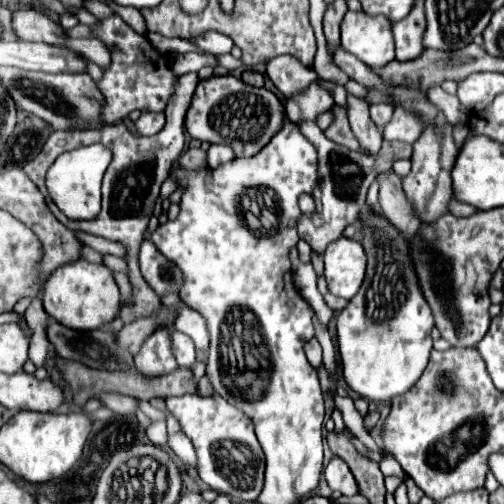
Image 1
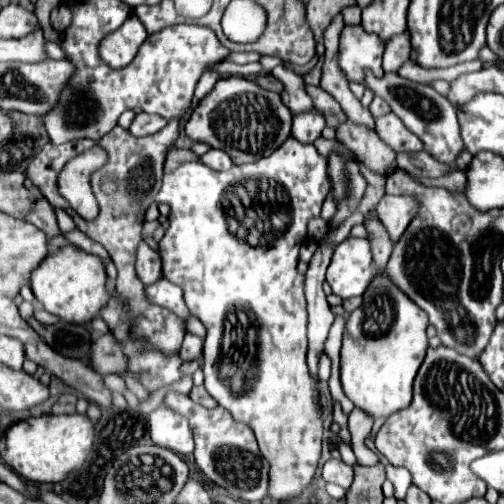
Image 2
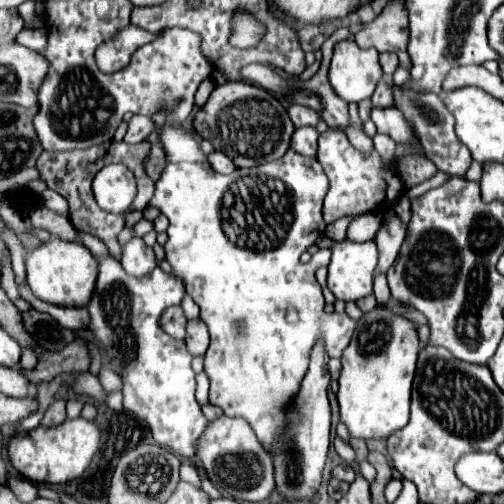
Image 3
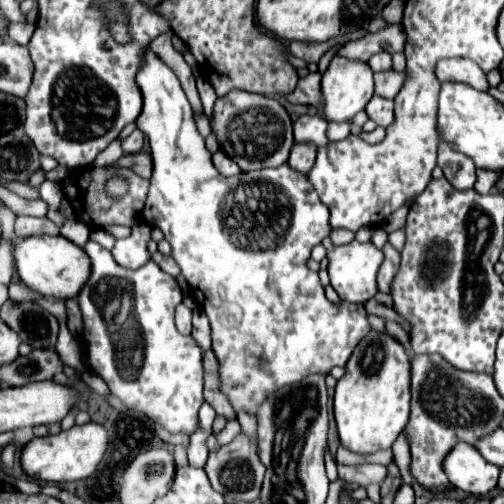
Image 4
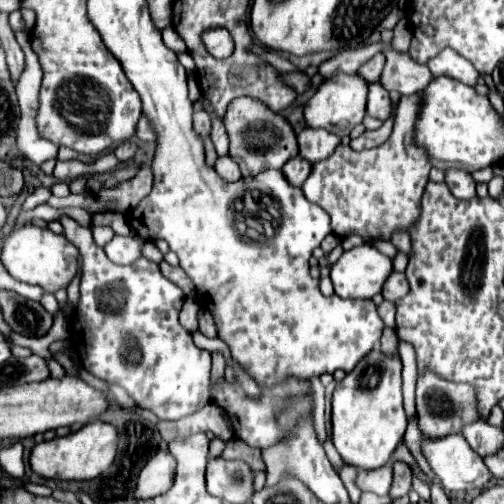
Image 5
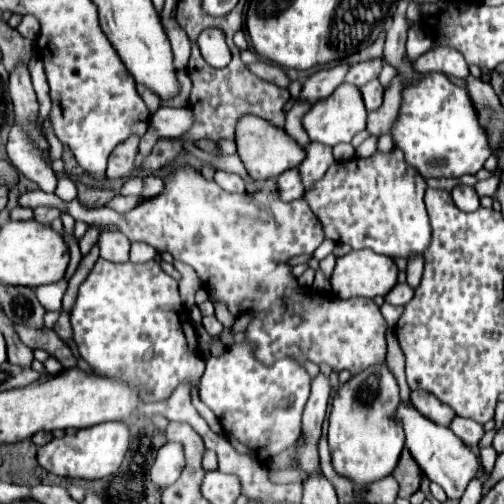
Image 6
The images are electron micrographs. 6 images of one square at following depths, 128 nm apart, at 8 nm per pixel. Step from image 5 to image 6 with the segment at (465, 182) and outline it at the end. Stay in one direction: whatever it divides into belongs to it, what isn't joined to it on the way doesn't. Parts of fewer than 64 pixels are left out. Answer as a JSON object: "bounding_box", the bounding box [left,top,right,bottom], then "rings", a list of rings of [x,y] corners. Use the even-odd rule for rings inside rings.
{"bounding_box":[452,186,480,212],"rings":[[[456,186],[452,190],[452,200],[462,212],[476,212],[476,208],[480,208],[480,198],[472,186]]]}

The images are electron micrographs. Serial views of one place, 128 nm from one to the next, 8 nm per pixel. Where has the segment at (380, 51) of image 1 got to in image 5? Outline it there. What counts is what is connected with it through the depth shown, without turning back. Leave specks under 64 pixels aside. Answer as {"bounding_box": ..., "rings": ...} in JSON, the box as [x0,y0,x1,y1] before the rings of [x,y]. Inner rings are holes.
{"bounding_box":[304,74,368,138],"rings":[[[336,74],[330,80],[324,80],[304,108],[306,126],[324,128],[340,138],[348,136],[352,128],[360,124],[366,114],[366,94],[368,94],[368,84],[360,74],[340,74],[340,76]]]}

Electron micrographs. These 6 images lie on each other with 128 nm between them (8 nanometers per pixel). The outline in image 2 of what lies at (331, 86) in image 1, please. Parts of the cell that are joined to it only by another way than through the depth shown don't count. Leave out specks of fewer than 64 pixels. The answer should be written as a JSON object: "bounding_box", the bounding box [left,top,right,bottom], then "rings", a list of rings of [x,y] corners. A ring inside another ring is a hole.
{"bounding_box":[303,56,324,86],"rings":[[[320,56],[317,64],[306,74],[303,79],[306,85],[318,86],[321,79],[321,68],[324,63],[324,56]]]}

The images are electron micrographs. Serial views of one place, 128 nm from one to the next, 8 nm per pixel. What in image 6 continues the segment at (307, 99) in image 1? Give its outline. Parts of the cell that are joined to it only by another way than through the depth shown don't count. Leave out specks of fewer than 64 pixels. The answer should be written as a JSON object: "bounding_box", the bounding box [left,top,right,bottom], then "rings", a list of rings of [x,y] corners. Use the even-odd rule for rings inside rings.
{"bounding_box":[276,170,304,202],"rings":[[[288,170],[288,172],[284,172],[284,176],[280,176],[276,182],[278,182],[278,196],[280,196],[280,200],[284,200],[284,202],[294,202],[294,200],[302,198],[304,188],[302,188],[298,170]]]}

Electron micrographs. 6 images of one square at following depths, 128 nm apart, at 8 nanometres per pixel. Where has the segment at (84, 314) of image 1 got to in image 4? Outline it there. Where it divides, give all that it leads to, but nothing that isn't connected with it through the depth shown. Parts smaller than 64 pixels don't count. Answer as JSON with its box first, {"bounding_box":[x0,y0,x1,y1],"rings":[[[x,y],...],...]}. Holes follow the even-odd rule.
{"bounding_box":[14,236,90,300],"rings":[[[28,236],[16,240],[14,246],[14,260],[16,260],[16,274],[18,278],[34,292],[58,300],[76,298],[80,288],[86,284],[90,276],[90,262],[88,254],[82,252],[80,246],[66,240],[64,236]]]}

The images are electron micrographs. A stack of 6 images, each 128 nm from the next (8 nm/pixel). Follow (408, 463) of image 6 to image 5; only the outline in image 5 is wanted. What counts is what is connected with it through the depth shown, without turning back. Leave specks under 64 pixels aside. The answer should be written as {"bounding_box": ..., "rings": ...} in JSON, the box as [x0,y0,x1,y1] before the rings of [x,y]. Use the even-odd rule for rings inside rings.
{"bounding_box":[390,462,412,498],"rings":[[[394,462],[394,482],[392,482],[392,490],[390,496],[392,498],[402,498],[410,492],[412,488],[412,470],[408,464],[404,462]]]}

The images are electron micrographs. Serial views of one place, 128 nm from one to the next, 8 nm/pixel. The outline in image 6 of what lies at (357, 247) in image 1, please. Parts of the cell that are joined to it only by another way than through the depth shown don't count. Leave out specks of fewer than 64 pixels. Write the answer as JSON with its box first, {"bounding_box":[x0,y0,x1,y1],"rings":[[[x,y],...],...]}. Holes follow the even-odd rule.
{"bounding_box":[332,250,398,298],"rings":[[[352,250],[350,254],[338,258],[336,268],[332,272],[332,290],[338,298],[374,298],[386,296],[398,282],[398,266],[392,258],[376,254],[372,250]]]}

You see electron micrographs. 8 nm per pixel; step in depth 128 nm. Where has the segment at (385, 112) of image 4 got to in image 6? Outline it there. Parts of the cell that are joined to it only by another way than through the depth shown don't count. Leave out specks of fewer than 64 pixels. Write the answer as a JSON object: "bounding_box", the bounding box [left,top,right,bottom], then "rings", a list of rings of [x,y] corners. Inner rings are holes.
{"bounding_box":[360,80,384,110],"rings":[[[372,80],[368,84],[364,84],[360,88],[362,92],[362,98],[364,98],[364,104],[366,104],[366,110],[376,110],[380,104],[382,104],[382,94],[384,94],[384,88],[378,80]]]}

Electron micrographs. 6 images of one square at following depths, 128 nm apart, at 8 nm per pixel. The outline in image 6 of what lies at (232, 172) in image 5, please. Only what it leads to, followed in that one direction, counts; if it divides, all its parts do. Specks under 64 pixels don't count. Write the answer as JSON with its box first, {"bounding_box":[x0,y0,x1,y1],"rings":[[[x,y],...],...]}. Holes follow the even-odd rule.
{"bounding_box":[214,170,246,194],"rings":[[[218,170],[216,176],[214,176],[214,182],[220,184],[220,188],[224,188],[230,194],[244,194],[246,192],[244,180],[238,174],[228,174],[228,172]]]}

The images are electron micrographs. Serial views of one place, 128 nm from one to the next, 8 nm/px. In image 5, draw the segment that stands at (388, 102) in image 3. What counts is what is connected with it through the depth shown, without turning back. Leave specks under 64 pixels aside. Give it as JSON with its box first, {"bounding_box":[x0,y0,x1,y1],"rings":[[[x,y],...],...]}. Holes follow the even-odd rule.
{"bounding_box":[380,46,432,96],"rings":[[[386,46],[382,54],[386,56],[386,66],[380,76],[380,84],[386,90],[398,90],[402,96],[412,96],[430,84],[432,72],[414,62],[408,52],[398,52],[392,46]]]}

